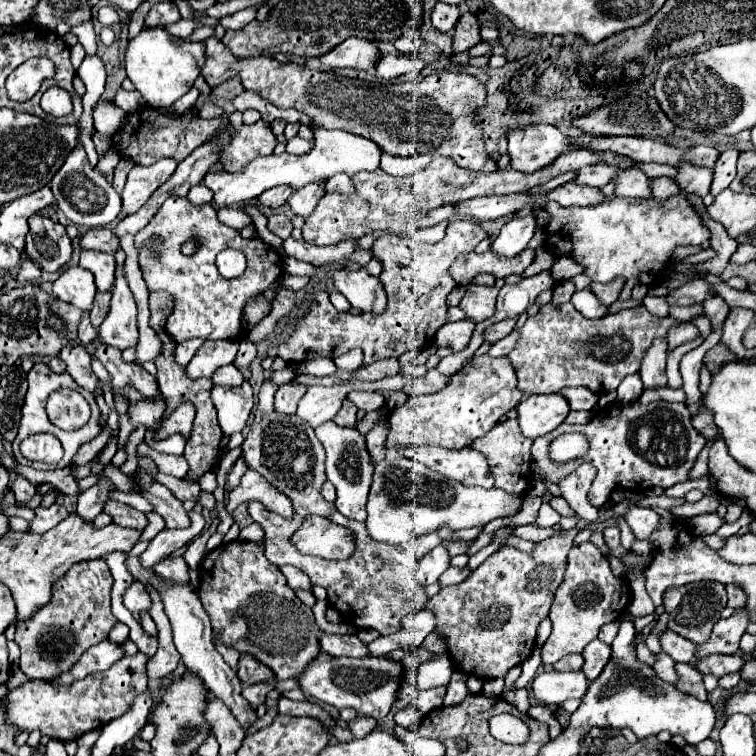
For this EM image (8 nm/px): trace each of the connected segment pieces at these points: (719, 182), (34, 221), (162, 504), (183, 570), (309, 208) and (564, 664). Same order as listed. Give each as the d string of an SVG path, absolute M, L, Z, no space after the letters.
M718 160L718 164L714 166L714 180L710 186L710 194L714 194L715 197L722 190L726 190L730 186L730 182L734 180L734 176L736 176L736 166L730 166L730 162L722 166L722 162Z
M36 214L30 218L30 232L26 236L26 256L46 272L60 270L72 256L72 242L60 222Z
M154 482L148 490L142 490L142 496L154 504L154 510L166 520L168 528L188 528L190 524L188 512L182 508L182 502L176 500L166 486Z
M170 556L162 564L156 564L156 574L168 582L174 584L188 584L188 564L184 562L182 556Z
M306 184L306 188L296 190L296 192L290 196L290 200L288 200L292 212L294 212L294 214L300 214L300 216L304 216L304 218L310 216L310 214L314 212L318 200L326 194L324 186L326 186L326 184Z
M572 654L572 656L564 656L564 658L560 658L560 660L554 664L554 670L560 672L580 670L582 664L584 664L582 654Z

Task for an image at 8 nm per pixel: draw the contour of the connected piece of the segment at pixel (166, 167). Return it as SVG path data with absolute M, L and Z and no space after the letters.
M170 158L158 160L156 164L150 166L134 166L128 172L128 182L122 192L122 208L128 214L138 212L140 206L154 194L154 190L168 182L172 172L176 172L176 166L178 162Z

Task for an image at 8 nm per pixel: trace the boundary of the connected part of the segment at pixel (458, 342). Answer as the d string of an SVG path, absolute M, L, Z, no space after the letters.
M468 318L444 324L436 334L436 344L438 346L450 346L452 352L460 352L466 348L466 344L474 332L474 326L476 326L476 322L468 320Z

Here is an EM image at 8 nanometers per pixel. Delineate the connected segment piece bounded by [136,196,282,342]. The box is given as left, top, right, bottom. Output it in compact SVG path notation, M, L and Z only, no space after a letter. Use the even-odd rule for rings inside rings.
M170 196L160 210L156 212L156 216L148 222L148 226L144 226L138 234L136 234L136 248L140 252L140 268L144 272L144 280L148 284L150 290L166 290L174 296L174 312L170 314L168 322L166 322L166 330L170 332L170 336L176 342L184 342L184 340L192 340L192 338L204 338L204 340L234 340L234 338L242 338L244 330L240 324L242 318L242 310L248 302L250 296L274 288L276 280L282 274L282 260L280 256L268 246L264 244L260 238L252 238L252 240L242 240L238 230L222 224L216 216L216 210L212 204L192 204L186 198L180 196ZM190 238L200 238L200 250L194 256L182 256L180 246L190 240ZM226 248L236 248L242 250L246 254L248 260L248 268L244 270L242 276L226 280L218 274L218 268L214 264L216 254L226 250Z

